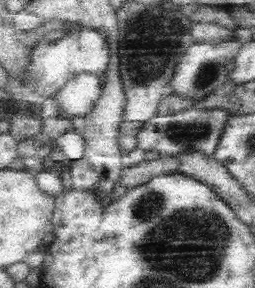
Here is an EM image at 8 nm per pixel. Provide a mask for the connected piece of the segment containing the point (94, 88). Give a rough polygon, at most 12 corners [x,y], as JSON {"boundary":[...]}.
{"boundary":[[86,73],[66,80],[50,97],[57,115],[85,116],[102,79]]}

